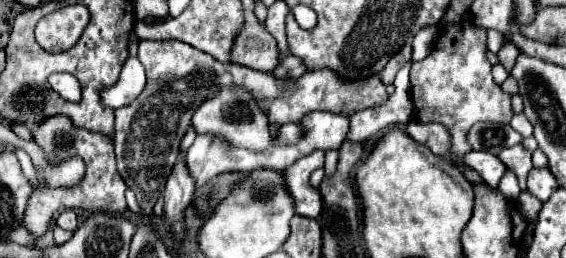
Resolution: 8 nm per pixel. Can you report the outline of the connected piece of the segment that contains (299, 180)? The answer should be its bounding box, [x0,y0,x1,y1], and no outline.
[281,149,325,219]

